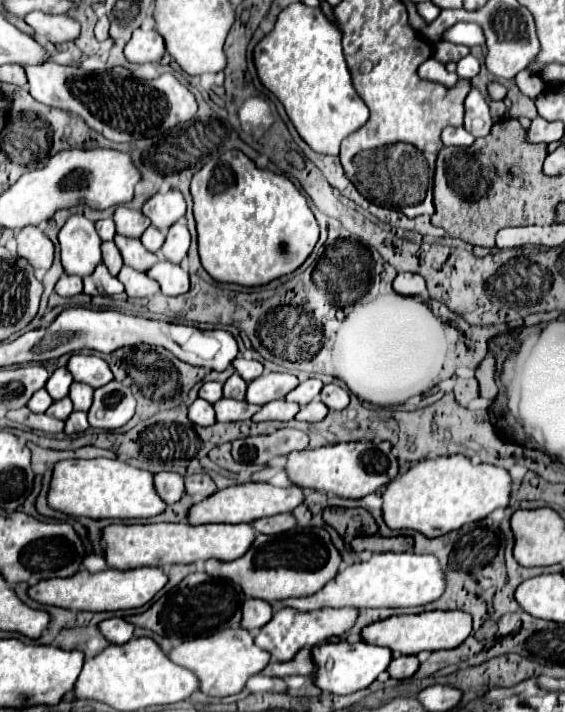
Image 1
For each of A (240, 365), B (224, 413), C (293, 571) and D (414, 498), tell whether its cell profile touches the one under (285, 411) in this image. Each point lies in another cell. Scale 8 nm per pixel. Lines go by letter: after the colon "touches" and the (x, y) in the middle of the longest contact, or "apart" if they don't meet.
A: apart
B: touches (254, 414)
C: apart
D: apart

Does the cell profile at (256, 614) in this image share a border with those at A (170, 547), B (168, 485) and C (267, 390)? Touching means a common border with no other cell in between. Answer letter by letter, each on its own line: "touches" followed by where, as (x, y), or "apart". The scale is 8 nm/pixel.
A: apart
B: apart
C: apart

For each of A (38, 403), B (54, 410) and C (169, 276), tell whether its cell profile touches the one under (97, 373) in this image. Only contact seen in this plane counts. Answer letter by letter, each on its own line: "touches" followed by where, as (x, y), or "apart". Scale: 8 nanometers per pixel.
A: apart
B: apart
C: apart

